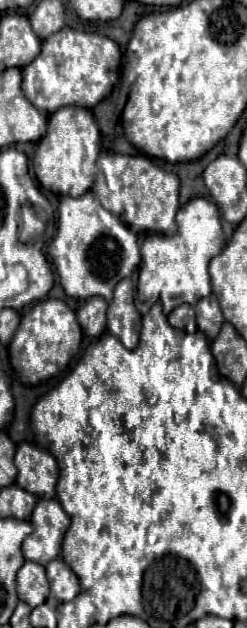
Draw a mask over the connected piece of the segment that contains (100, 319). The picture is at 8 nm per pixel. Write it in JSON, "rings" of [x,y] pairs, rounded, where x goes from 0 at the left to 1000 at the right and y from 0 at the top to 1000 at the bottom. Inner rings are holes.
{"rings":[[[409,471],[360,475],[360,478],[312,494],[320,518],[344,535],[393,538],[401,532],[425,529],[425,494],[433,494],[433,481],[425,481]]]}

